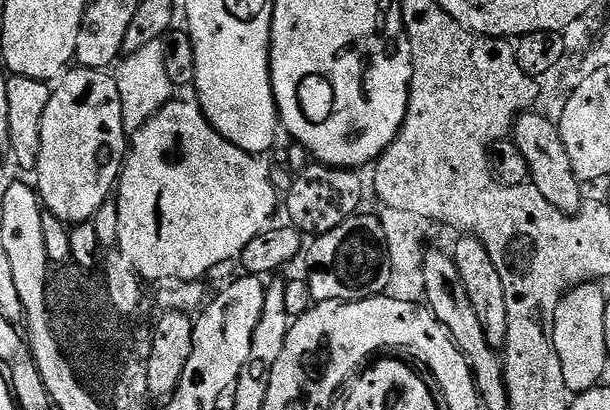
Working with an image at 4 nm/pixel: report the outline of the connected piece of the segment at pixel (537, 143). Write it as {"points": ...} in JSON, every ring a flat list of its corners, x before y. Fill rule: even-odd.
{"points":[[522,113,513,125,511,138,519,145,519,153,527,157,532,186,537,187,539,193,543,193,543,197,555,205,555,209,566,213,578,211,583,202,583,187,571,169,571,157,567,157,567,149,563,149,558,124,534,113]]}

